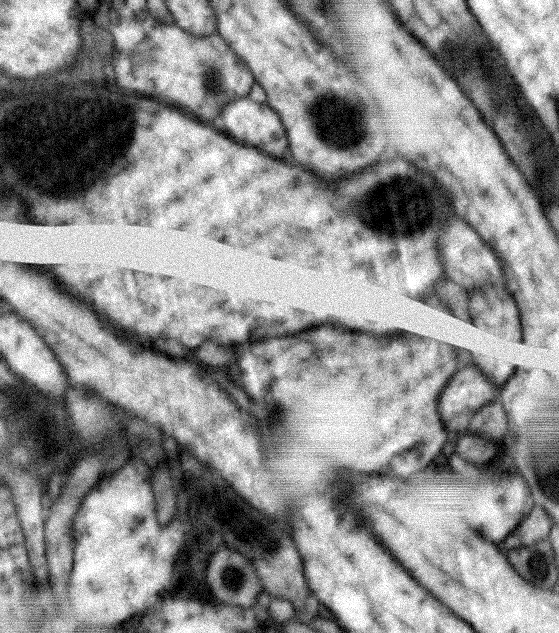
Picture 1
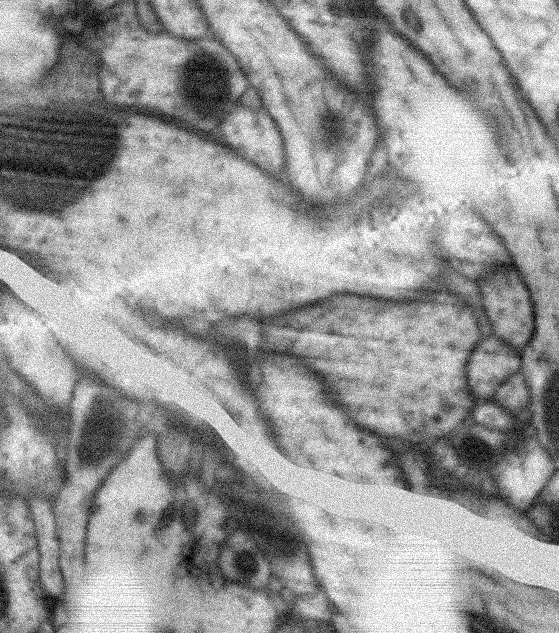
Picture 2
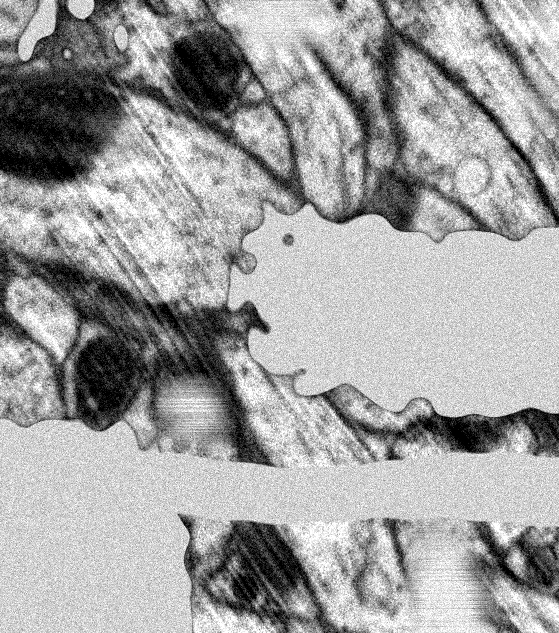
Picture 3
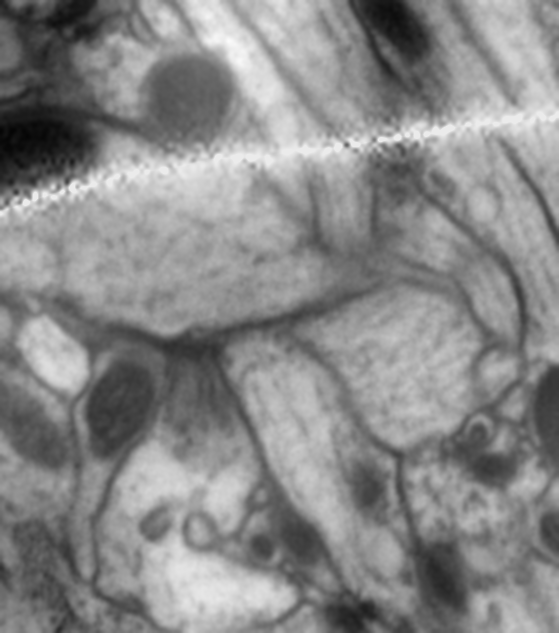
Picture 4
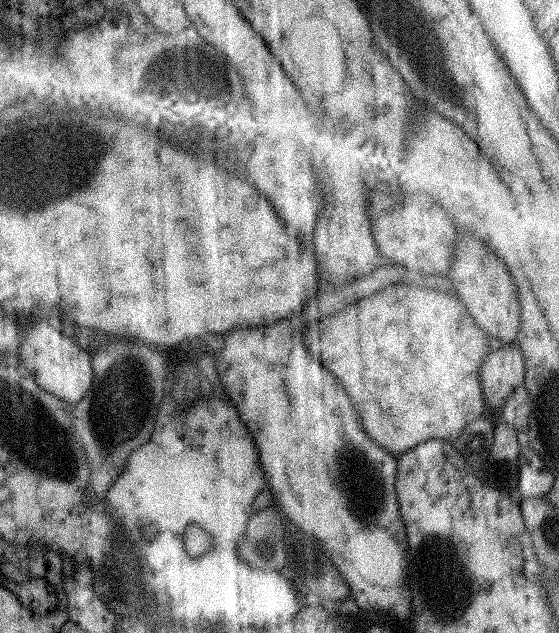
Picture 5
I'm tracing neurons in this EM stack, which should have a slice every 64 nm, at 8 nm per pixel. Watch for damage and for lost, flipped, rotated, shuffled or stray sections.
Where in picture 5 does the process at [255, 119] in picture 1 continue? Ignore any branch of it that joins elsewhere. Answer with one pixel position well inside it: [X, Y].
[283, 170]

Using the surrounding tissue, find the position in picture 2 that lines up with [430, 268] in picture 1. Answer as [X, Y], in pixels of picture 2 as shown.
[443, 267]

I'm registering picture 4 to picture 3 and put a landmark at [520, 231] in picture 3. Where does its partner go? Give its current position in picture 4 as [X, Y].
[531, 269]

